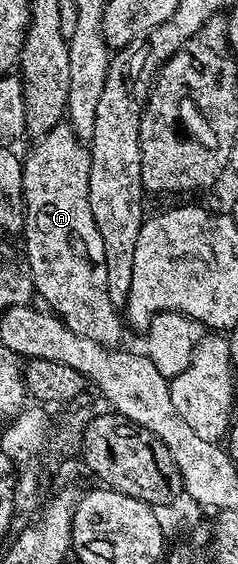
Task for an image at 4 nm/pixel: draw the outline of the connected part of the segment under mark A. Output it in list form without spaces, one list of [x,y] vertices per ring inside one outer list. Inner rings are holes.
[[[61,125],[50,133],[39,136],[36,143],[22,159],[22,193],[24,194],[24,226],[22,250],[28,260],[35,294],[45,299],[47,310],[82,337],[98,341],[98,345],[115,348],[120,339],[122,315],[110,301],[106,289],[106,249],[102,249],[102,233],[94,225],[94,213],[90,213],[90,161],[89,148],[72,132],[71,127]]]

